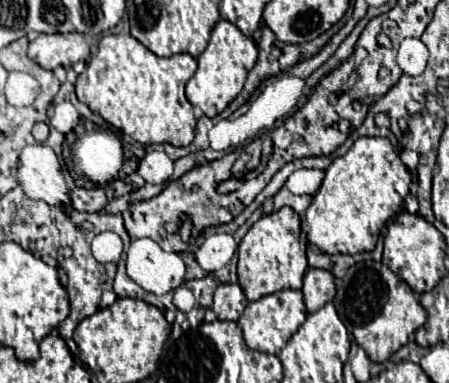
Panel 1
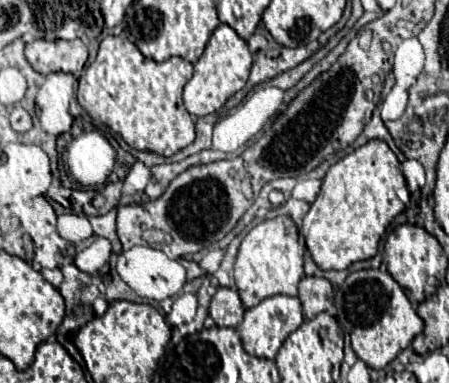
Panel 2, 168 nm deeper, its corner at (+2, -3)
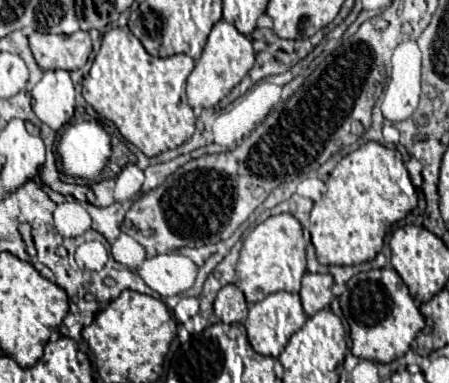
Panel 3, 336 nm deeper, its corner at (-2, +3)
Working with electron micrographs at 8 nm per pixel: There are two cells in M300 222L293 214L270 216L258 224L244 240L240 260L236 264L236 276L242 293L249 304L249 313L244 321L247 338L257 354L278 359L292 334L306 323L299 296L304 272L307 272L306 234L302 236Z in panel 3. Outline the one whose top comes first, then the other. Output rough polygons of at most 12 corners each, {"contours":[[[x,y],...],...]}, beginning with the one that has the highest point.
{"contours":[[[293,214],[246,236],[235,269],[249,305],[299,293],[307,236]],[[299,293],[249,305],[243,326],[257,354],[278,359],[307,314]]]}

